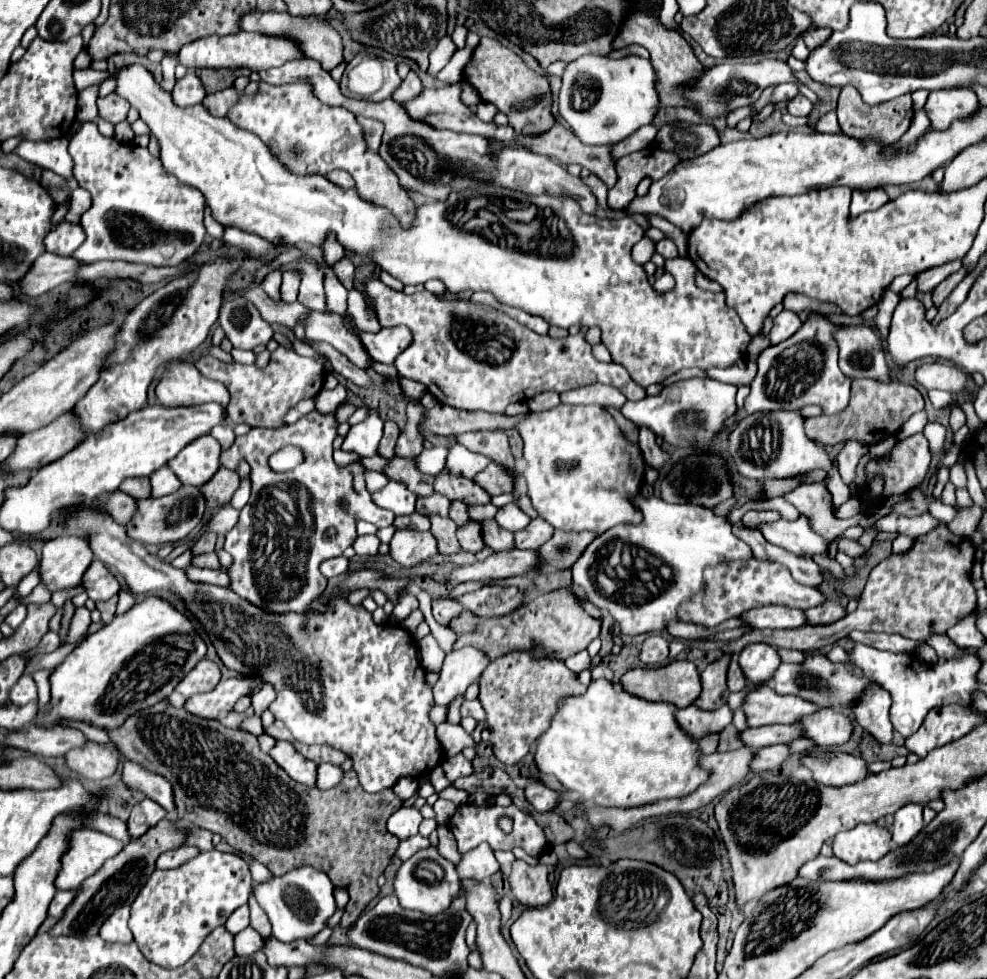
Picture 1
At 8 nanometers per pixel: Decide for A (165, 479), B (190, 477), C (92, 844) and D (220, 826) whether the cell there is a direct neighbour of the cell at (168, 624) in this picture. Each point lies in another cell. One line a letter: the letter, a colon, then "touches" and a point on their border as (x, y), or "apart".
A: apart
B: apart
C: apart
D: touches (134, 713)

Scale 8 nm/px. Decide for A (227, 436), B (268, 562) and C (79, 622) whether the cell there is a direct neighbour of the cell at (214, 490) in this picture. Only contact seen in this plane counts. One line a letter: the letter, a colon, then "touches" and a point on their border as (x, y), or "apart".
A: apart
B: touches (228, 468)
C: apart

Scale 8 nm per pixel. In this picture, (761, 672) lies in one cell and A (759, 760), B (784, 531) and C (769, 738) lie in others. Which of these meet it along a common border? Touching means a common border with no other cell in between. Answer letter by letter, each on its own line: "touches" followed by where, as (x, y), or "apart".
A: apart
B: apart
C: apart

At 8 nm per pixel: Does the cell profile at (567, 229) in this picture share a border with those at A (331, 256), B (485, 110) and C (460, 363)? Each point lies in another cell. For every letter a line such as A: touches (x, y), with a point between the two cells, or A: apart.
A: touches (334, 240)
B: apart
C: touches (628, 373)

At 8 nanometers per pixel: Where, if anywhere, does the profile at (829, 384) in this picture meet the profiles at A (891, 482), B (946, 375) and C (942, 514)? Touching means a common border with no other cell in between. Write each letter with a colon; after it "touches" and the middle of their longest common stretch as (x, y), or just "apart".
A: apart
B: apart
C: apart

